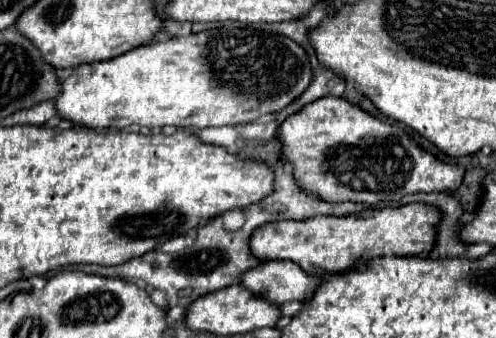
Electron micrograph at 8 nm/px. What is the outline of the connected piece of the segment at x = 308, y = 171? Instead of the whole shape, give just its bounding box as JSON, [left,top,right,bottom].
[275,97,463,205]

